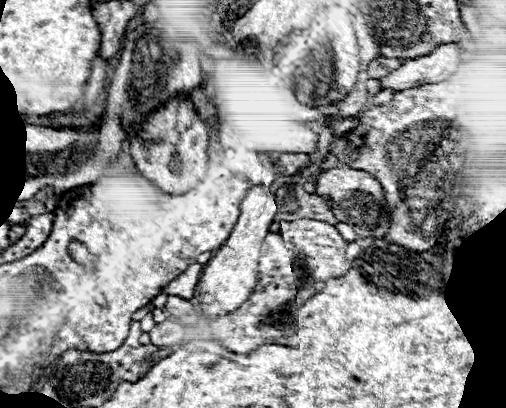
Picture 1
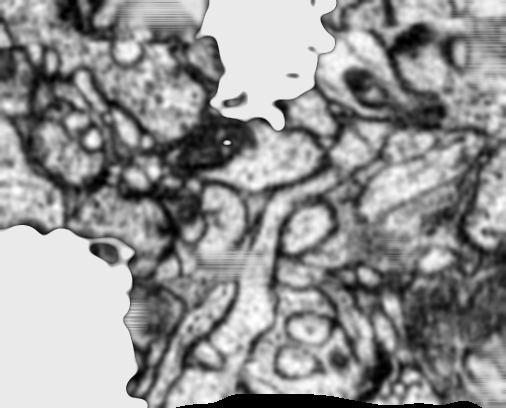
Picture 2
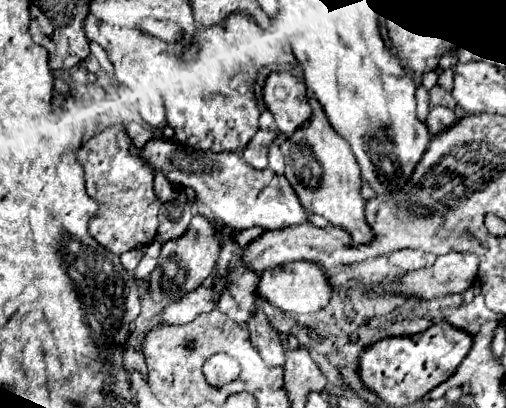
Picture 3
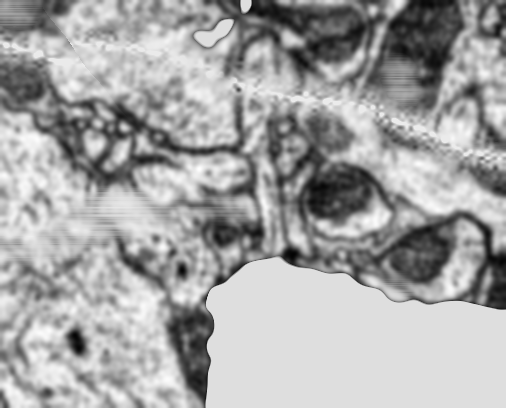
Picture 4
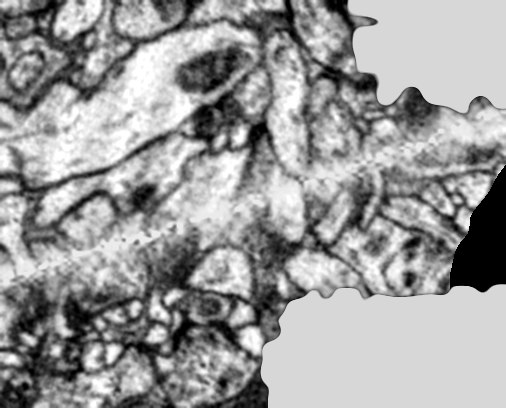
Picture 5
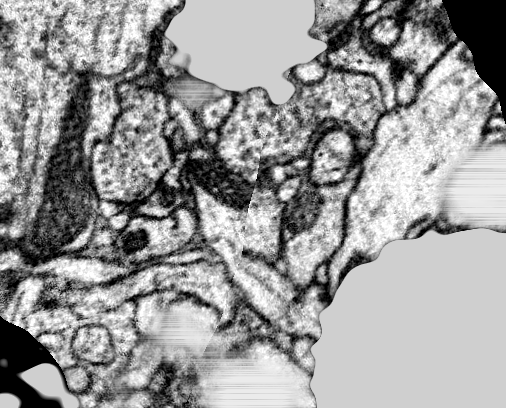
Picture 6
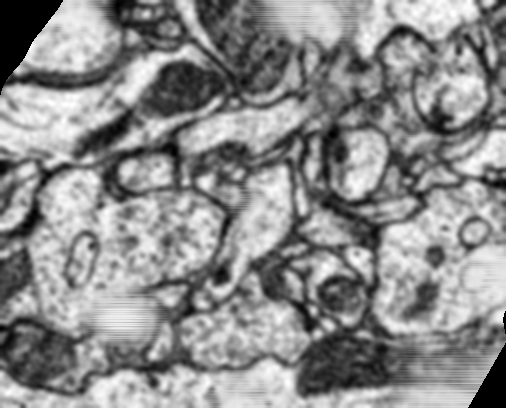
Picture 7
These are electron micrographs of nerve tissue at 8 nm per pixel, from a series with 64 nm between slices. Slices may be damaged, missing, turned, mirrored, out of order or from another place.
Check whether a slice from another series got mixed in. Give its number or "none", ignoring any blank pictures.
none

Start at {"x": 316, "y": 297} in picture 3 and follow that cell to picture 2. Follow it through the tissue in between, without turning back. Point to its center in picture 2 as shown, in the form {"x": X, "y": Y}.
{"x": 310, "y": 224}

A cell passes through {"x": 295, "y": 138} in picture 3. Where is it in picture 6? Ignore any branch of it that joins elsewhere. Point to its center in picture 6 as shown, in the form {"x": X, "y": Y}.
{"x": 313, "y": 227}

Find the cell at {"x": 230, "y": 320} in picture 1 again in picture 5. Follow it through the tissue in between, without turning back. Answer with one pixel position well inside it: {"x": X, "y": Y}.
{"x": 207, "y": 367}

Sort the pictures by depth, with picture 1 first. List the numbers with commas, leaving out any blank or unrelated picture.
1, 4, 7, 3, 6, 2, 5

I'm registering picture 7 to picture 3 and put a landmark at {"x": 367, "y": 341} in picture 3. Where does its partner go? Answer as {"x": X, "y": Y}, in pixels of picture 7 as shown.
{"x": 420, "y": 106}

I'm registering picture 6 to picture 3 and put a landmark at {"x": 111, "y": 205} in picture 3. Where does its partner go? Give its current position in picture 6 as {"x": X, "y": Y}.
{"x": 126, "y": 160}

